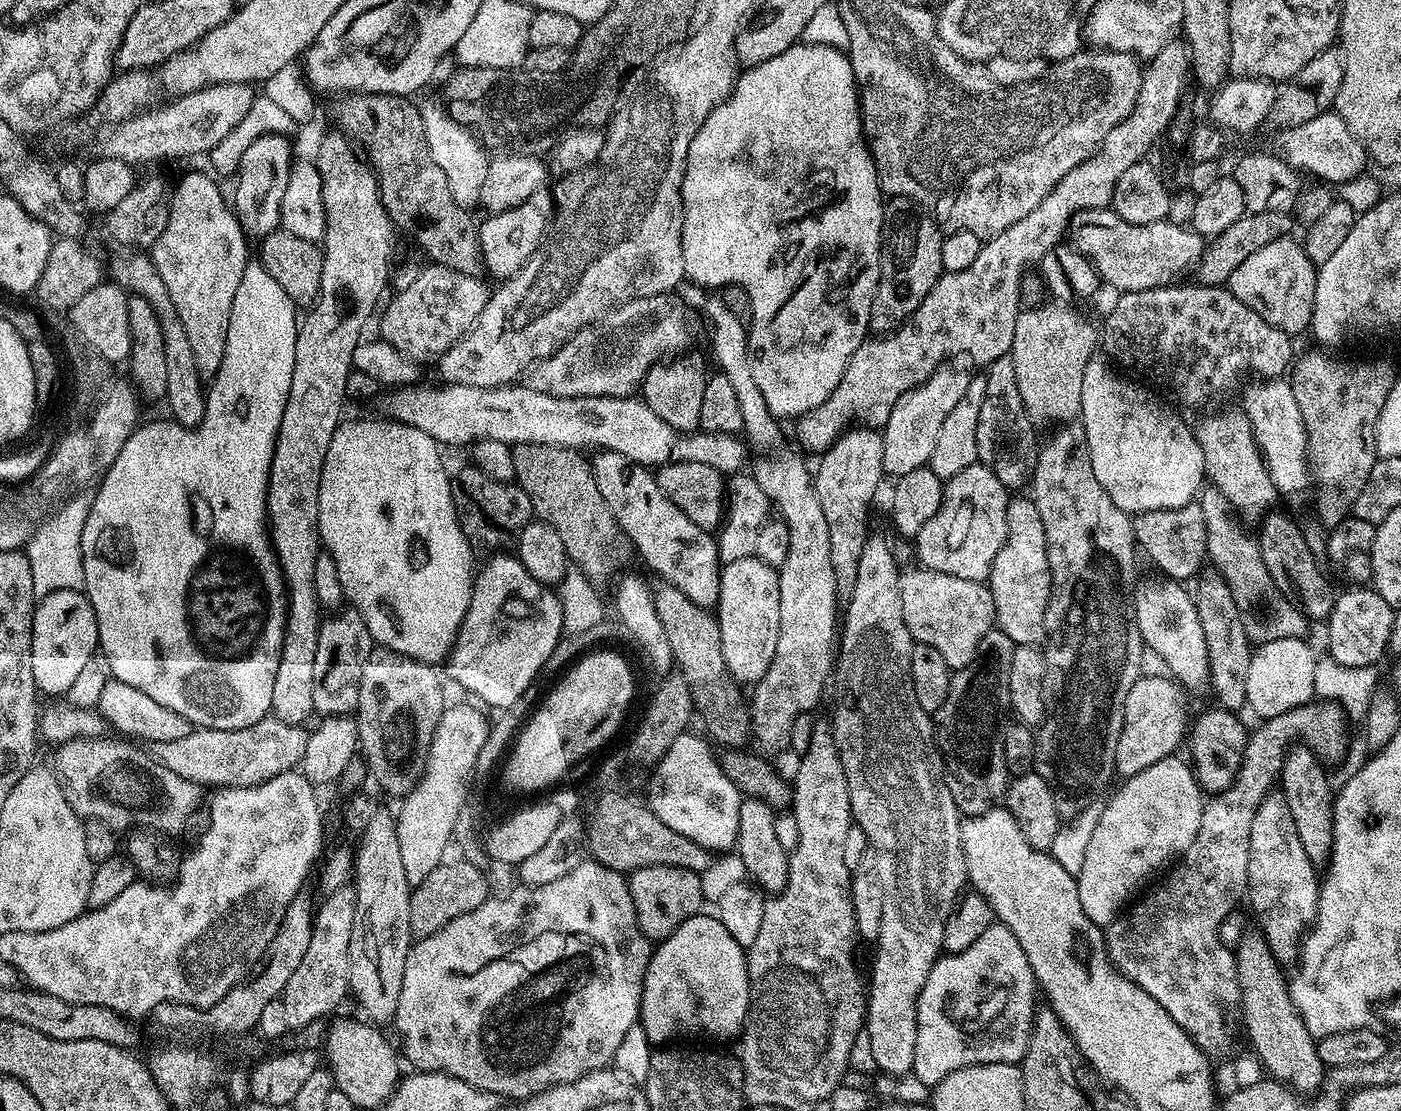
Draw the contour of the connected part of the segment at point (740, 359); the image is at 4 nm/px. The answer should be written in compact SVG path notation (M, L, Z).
M712 294L705 306L703 315L705 316L707 325L710 324L710 342L712 344L712 352L717 364L720 366L719 371L726 376L730 381L730 386L734 388L734 394L737 395L738 404L741 407L742 422L743 422L743 435L758 448L762 450L774 450L776 449L781 440L782 432L780 430L779 419L770 414L769 407L766 406L766 400L762 396L762 390L758 387L758 382L754 378L753 358L749 352L749 340L747 325L744 325L738 321L730 310L726 309L725 303L722 302L719 295Z

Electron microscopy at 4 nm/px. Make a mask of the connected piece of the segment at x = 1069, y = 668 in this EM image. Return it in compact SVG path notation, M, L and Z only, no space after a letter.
M1065 422L1055 429L1056 432L1048 441L1040 444L1040 457L1036 463L1036 469L1030 481L1030 498L1034 506L1038 506L1038 514L1042 518L1042 526L1046 530L1046 554L1050 562L1050 574L1052 575L1052 589L1050 590L1050 602L1046 606L1046 647L1043 649L1044 661L1046 662L1046 678L1044 679L1044 711L1046 713L1038 731L1035 733L1036 758L1034 770L1046 782L1046 786L1052 788L1054 794L1054 806L1058 806L1058 814L1061 821L1067 822L1088 807L1097 799L1096 795L1104 788L1108 779L1113 779L1116 766L1116 751L1118 750L1118 734L1122 734L1122 718L1126 706L1126 694L1130 694L1130 686L1140 679L1142 669L1140 663L1146 657L1144 639L1138 630L1138 622L1132 605L1132 593L1138 583L1136 576L1136 556L1138 557L1138 545L1136 535L1132 529L1132 516L1123 512L1118 506L1114 506L1114 498L1102 490L1102 482L1098 482L1094 474L1094 466L1090 462L1090 446L1086 442L1086 430L1079 422Z

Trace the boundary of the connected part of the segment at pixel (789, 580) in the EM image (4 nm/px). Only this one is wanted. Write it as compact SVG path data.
M776 452L764 460L760 461L757 468L754 469L752 474L758 484L762 486L762 492L770 498L772 506L776 509L776 513L783 520L784 524L788 528L788 548L787 556L783 563L779 565L777 576L779 578L779 590L780 590L780 631L778 633L778 643L775 647L774 658L771 659L770 666L767 667L766 674L763 675L759 683L757 683L752 692L753 696L750 696L750 711L752 714L752 726L751 735L754 740L761 744L764 748L769 748L772 752L785 751L788 748L790 742L790 729L794 727L794 719L798 718L798 715L806 712L812 712L815 709L815 705L819 702L826 680L831 677L834 665L835 665L835 653L838 648L838 631L840 628L840 595L837 590L837 578L834 576L834 566L831 565L831 553L830 553L830 530L826 523L826 514L823 513L822 506L819 505L817 491L814 490L814 476L810 468L804 464L803 460L792 452Z

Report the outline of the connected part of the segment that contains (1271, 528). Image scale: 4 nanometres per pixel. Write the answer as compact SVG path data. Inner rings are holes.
M1273 510L1259 521L1260 536L1258 543L1262 562L1266 562L1266 570L1272 579L1273 589L1293 608L1308 617L1309 621L1327 621L1328 615L1334 610L1334 602L1338 595L1337 589L1332 589L1327 578L1320 570L1317 555L1310 550L1304 537L1304 528L1296 525L1286 513Z

